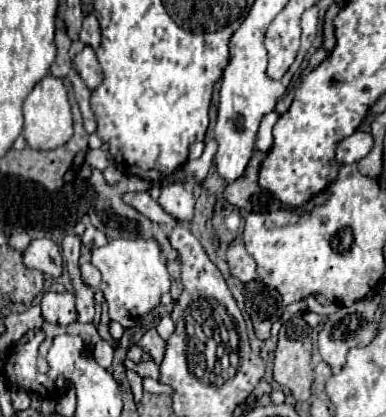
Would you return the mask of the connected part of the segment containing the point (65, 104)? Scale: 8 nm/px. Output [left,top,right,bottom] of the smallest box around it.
[24,75,72,149]

